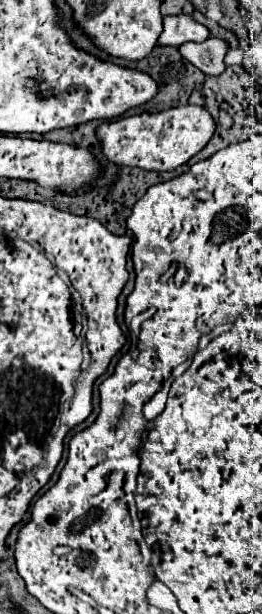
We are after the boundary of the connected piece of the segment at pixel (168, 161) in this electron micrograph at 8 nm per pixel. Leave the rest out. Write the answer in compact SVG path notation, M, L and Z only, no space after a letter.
M183 105L163 113L143 113L125 117L113 123L103 123L97 131L103 147L103 155L111 163L141 167L149 171L173 171L199 153L213 137L215 121L205 107Z

